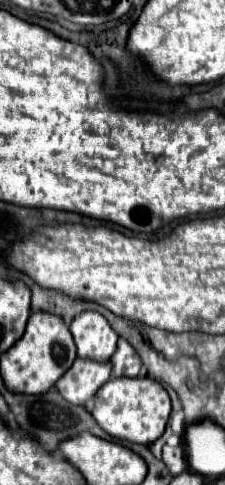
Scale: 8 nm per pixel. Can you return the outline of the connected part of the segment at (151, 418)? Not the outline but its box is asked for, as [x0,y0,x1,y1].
[91,377,171,445]

